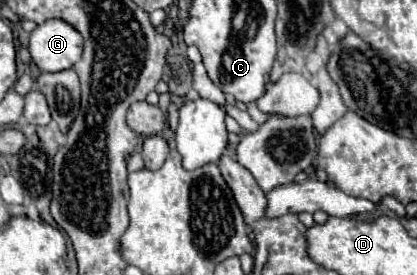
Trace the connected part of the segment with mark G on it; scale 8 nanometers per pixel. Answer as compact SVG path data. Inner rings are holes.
M48 20L30 34L30 54L42 72L72 68L82 56L84 40L74 26L64 20Z

